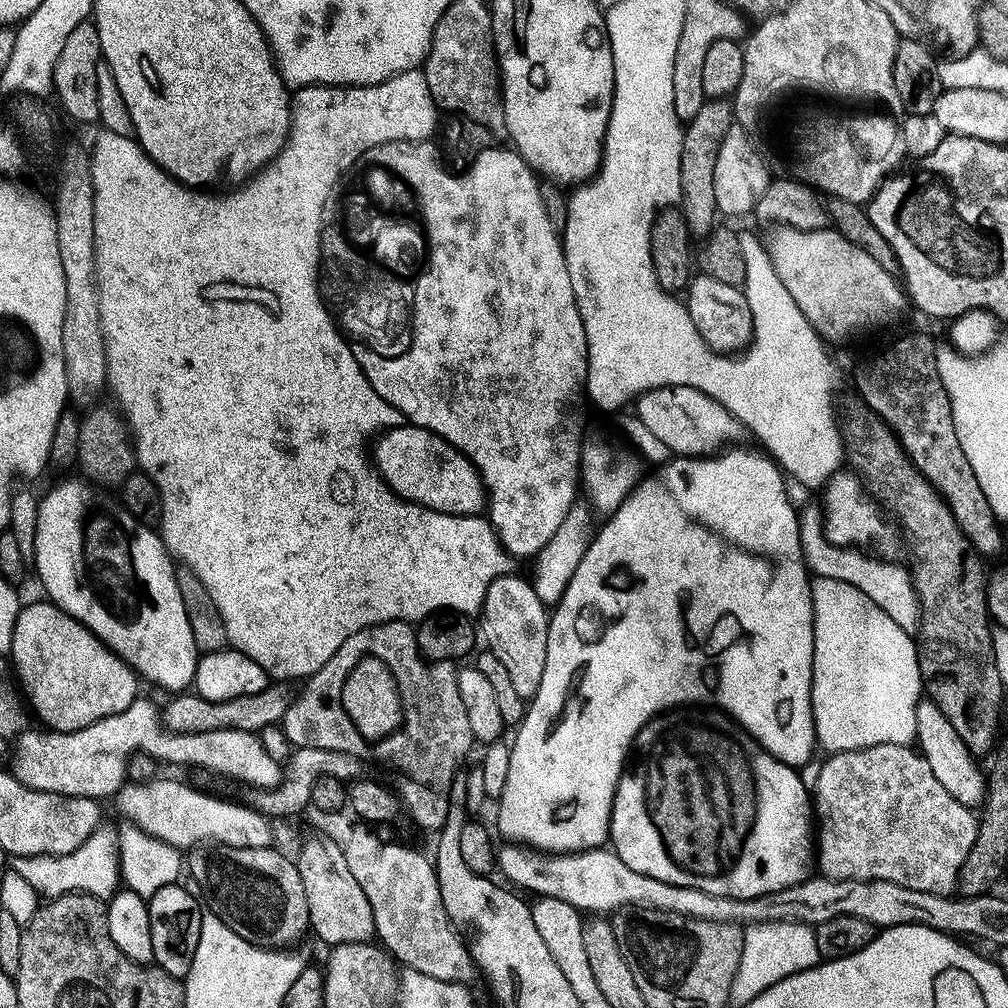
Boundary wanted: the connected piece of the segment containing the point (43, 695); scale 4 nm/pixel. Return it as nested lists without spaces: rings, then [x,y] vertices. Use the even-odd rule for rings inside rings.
[[[44,598],[37,604],[25,603],[16,615],[10,664],[26,697],[27,707],[34,713],[35,719],[37,716],[44,723],[41,725],[45,729],[54,732],[73,732],[94,726],[94,722],[102,718],[122,714],[122,710],[126,710],[138,699],[138,677],[132,667],[108,649],[85,624],[79,624],[73,616]]]

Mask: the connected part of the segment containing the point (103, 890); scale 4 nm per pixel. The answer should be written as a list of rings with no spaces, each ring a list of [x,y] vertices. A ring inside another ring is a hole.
[[[107,826],[92,832],[80,846],[61,856],[17,856],[10,868],[22,876],[44,898],[64,896],[67,892],[86,892],[90,896],[108,898],[121,883],[117,856],[117,833]]]

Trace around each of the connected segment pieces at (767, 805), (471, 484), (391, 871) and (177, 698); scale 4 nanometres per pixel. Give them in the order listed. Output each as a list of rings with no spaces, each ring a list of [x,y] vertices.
[[[669,710],[663,714],[657,714],[649,724],[642,726],[642,730],[637,734],[636,743],[634,745],[634,755],[631,757],[630,763],[625,767],[624,773],[620,776],[620,781],[616,787],[614,806],[612,807],[610,847],[613,852],[618,854],[618,858],[622,858],[622,862],[626,862],[626,866],[630,866],[630,870],[638,870],[638,874],[646,874],[650,878],[658,878],[658,882],[670,882],[674,886],[690,886],[698,890],[706,890],[706,894],[749,900],[750,898],[758,898],[762,894],[774,894],[778,890],[786,890],[790,886],[794,886],[798,882],[808,879],[810,875],[810,869],[808,869],[808,867],[810,867],[811,864],[813,867],[814,864],[814,808],[810,803],[809,785],[808,788],[804,785],[804,780],[799,774],[801,773],[797,771],[795,767],[783,764],[778,758],[772,757],[758,741],[753,740],[726,712],[719,710]]]
[[[403,424],[383,431],[376,439],[373,467],[396,496],[451,516],[477,516],[485,511],[487,491],[479,469],[425,425]]]
[[[356,826],[360,828],[354,829],[348,836],[346,842],[344,841],[342,849],[345,856],[346,864],[350,874],[354,877],[364,890],[366,898],[370,903],[370,908],[373,912],[373,922],[375,924],[375,935],[378,940],[382,940],[385,948],[401,963],[403,967],[412,968],[418,970],[419,973],[428,974],[432,978],[439,978],[443,981],[454,981],[456,983],[468,984],[469,981],[474,977],[477,977],[478,969],[472,960],[472,956],[468,952],[467,945],[463,941],[463,937],[457,932],[455,925],[452,923],[452,920],[449,918],[449,915],[446,914],[446,908],[442,903],[442,894],[441,887],[438,886],[437,874],[435,870],[435,865],[433,861],[428,857],[428,859],[420,852],[408,847],[396,844],[394,842],[386,842],[380,837],[376,836],[373,832],[373,829],[370,829],[366,826]]]
[[[274,682],[258,694],[243,695],[220,703],[202,699],[195,692],[183,692],[171,697],[166,706],[163,705],[161,720],[165,728],[174,733],[205,733],[206,730],[214,729],[242,729],[259,733],[264,727],[278,724],[283,719],[294,699],[294,692],[289,688],[285,683]]]

